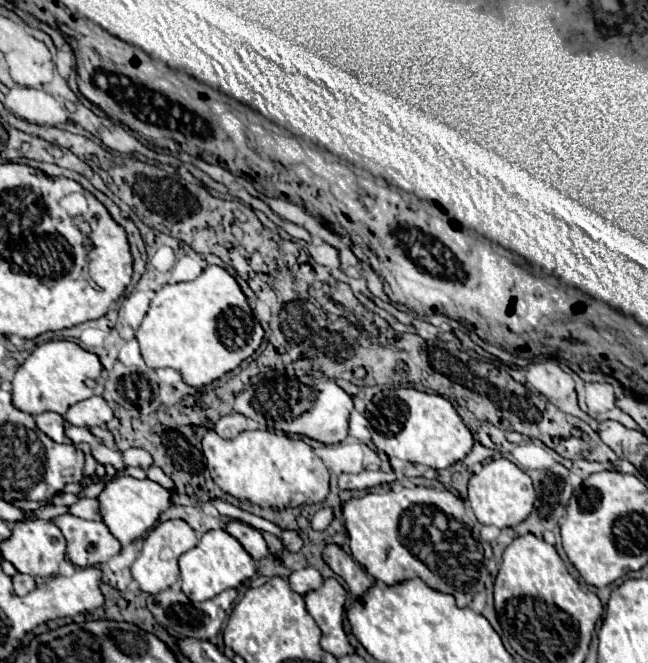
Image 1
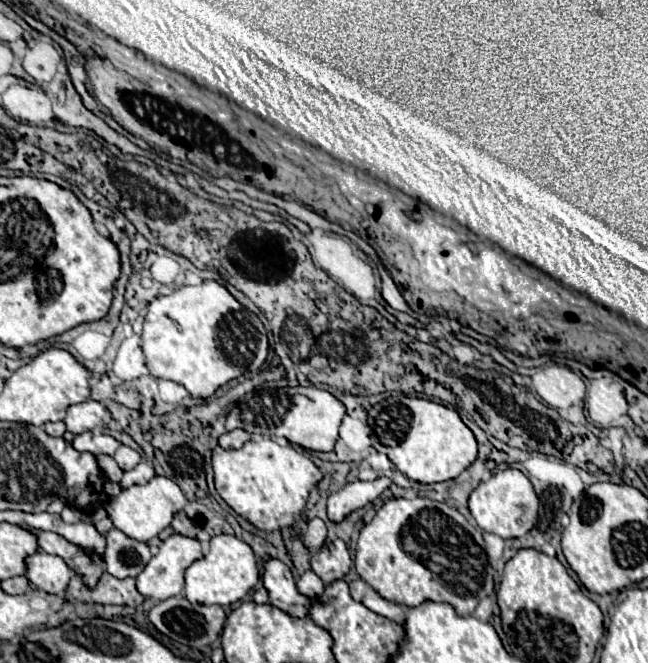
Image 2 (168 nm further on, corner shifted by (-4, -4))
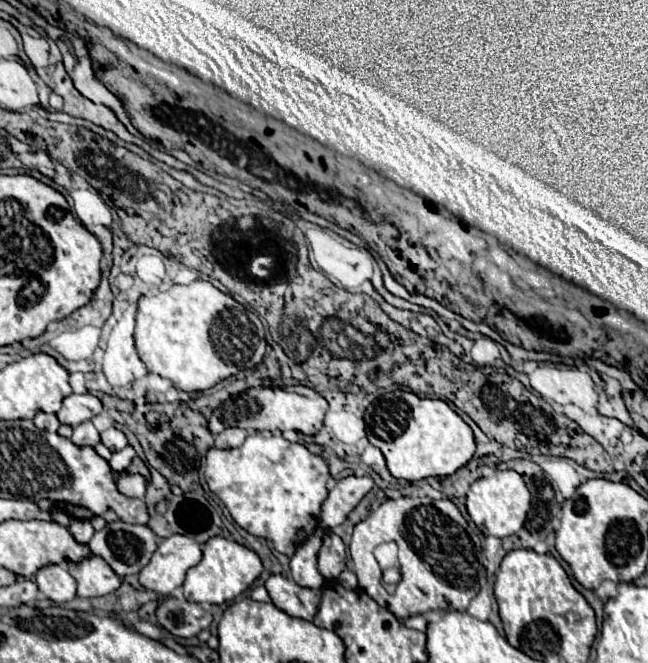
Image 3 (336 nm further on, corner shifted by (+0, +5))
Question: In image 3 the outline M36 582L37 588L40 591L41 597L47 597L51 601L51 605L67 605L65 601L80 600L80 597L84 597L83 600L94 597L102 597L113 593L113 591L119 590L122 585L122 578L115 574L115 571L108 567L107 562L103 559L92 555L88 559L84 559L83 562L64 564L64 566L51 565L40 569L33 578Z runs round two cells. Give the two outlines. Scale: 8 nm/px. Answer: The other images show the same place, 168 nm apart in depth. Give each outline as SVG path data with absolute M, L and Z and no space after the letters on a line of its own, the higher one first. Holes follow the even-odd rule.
M92 555L83 562L64 564L64 568L77 581L76 599L102 597L119 590L122 578L108 567L103 559Z
M51 565L40 569L33 578L41 597L47 597L51 605L67 605L65 601L75 601L77 581L69 574L64 566Z

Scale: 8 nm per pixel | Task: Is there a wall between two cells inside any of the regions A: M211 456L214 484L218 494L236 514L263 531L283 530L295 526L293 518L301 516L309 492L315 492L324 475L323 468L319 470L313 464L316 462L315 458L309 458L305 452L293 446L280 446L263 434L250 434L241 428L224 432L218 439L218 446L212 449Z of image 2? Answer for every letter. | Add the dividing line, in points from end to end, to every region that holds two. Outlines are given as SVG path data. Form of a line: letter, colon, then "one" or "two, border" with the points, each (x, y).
A: two, border (251, 434), (250, 438), (241, 447), (226, 449), (221, 445), (218, 446)

